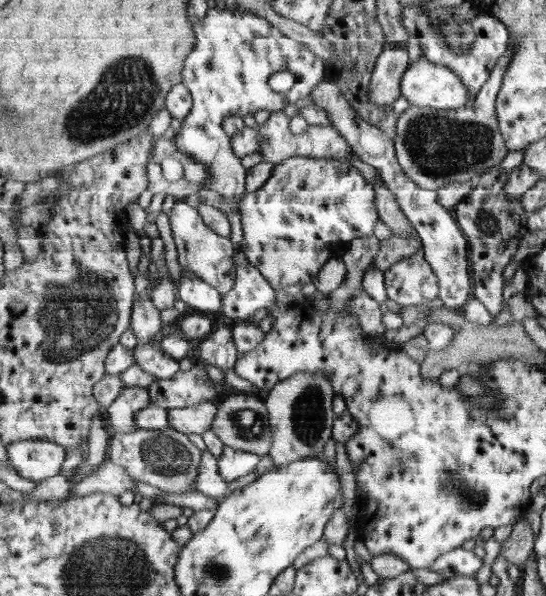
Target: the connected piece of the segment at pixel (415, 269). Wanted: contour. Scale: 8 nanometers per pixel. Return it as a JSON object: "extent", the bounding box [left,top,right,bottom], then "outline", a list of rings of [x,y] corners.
{"extent":[385,251,438,308],"outline":[[[424,251],[391,266],[385,272],[385,283],[389,298],[402,308],[438,298],[438,278]]]}

